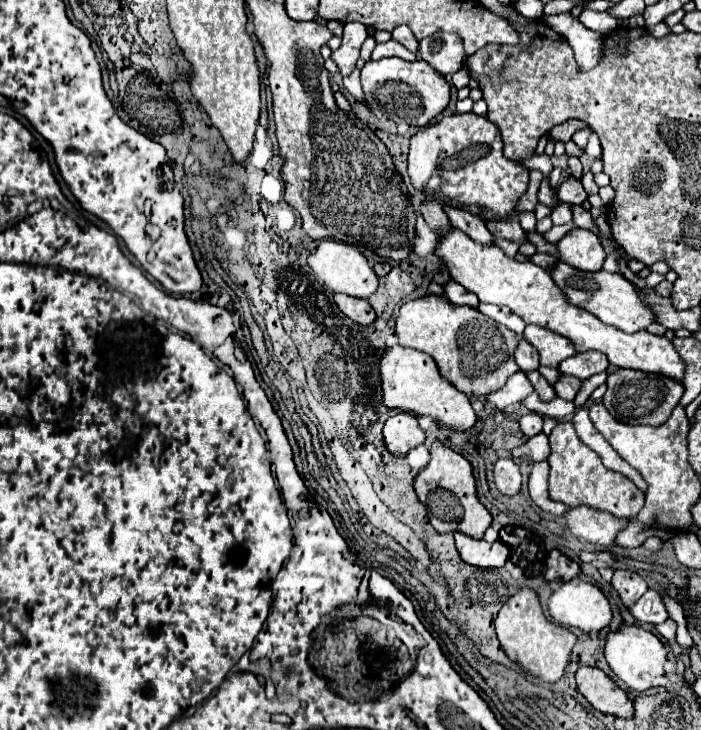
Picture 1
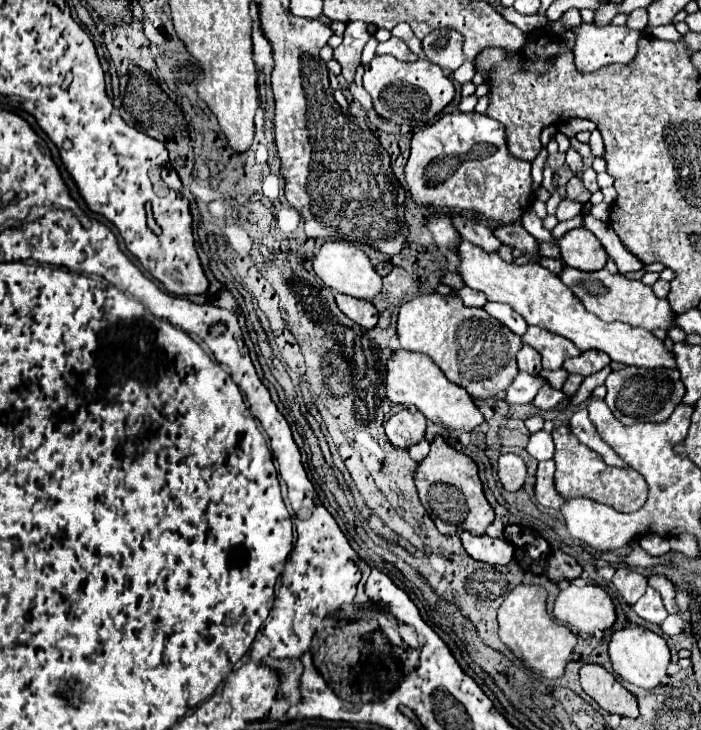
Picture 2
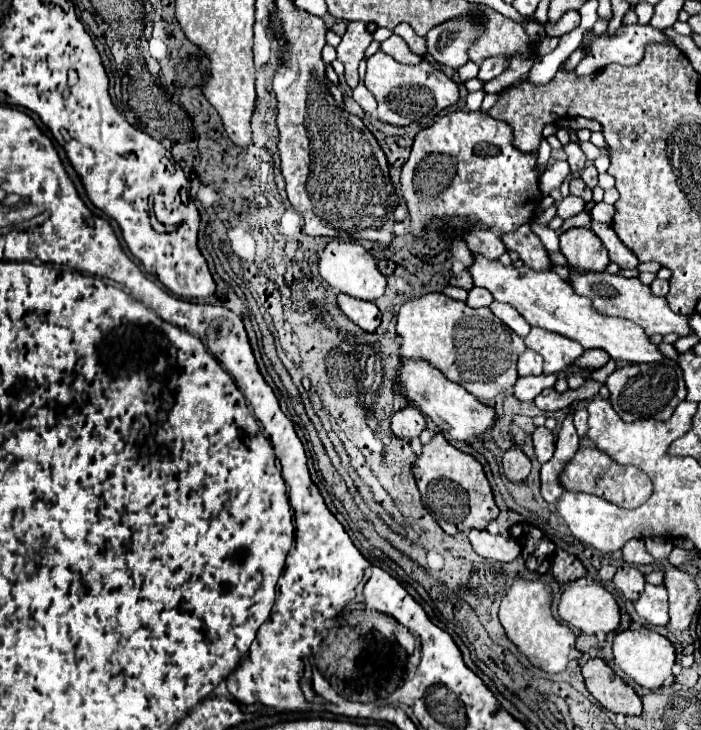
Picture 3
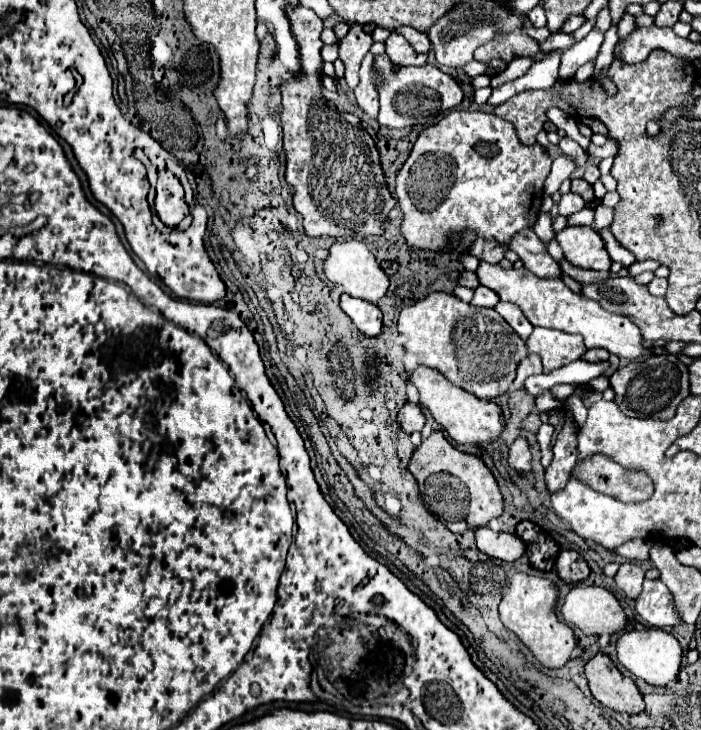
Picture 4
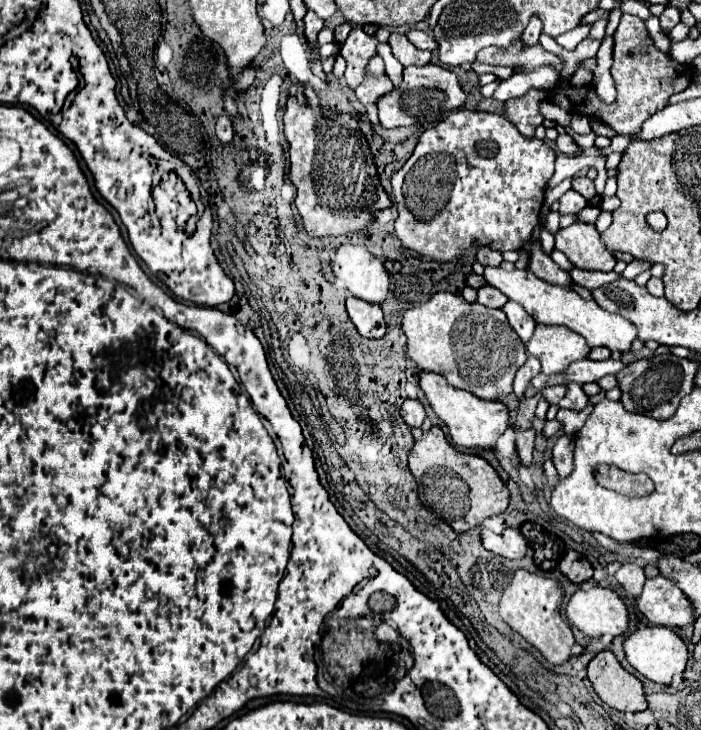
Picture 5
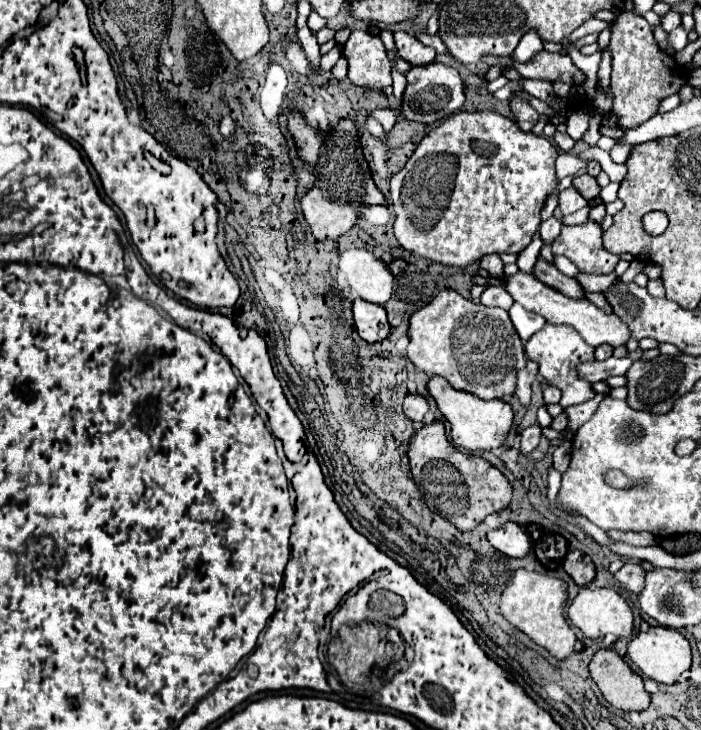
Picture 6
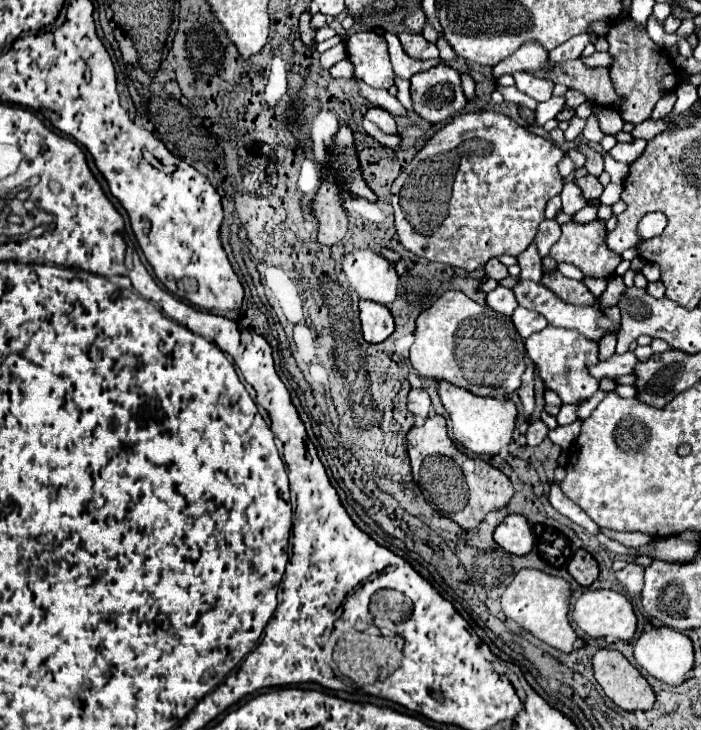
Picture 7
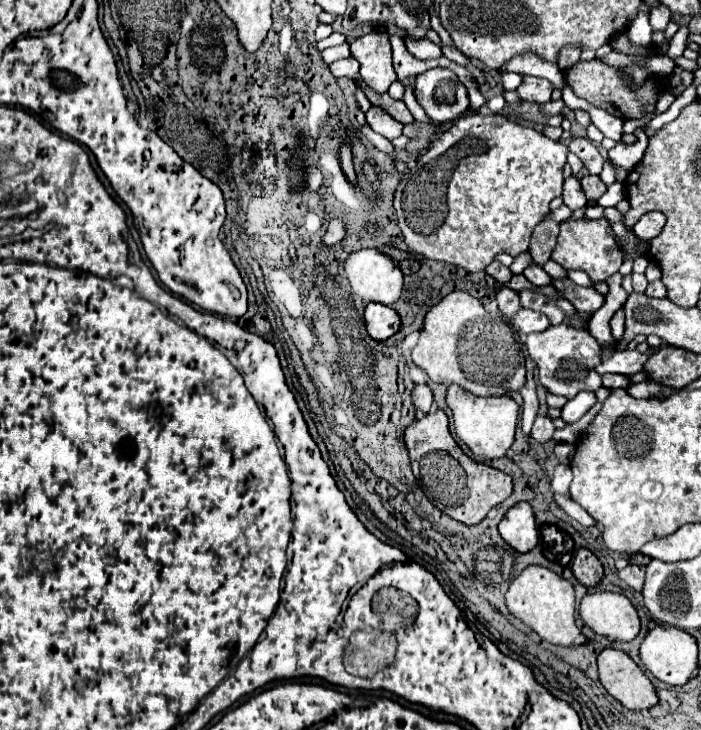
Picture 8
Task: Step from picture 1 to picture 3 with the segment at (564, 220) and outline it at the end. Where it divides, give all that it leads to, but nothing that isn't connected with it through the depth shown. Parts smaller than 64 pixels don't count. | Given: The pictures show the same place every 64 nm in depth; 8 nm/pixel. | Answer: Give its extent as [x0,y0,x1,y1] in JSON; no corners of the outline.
[558,196,584,220]

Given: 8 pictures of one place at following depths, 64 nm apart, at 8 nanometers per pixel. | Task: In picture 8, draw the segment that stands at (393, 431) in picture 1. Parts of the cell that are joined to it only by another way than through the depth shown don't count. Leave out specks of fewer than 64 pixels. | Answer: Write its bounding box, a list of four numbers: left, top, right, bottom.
[412,384,432,414]

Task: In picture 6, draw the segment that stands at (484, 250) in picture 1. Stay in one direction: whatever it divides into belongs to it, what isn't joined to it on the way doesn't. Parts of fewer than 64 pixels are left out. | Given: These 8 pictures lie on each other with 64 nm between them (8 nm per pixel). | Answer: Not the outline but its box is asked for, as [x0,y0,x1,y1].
[502,271,630,346]

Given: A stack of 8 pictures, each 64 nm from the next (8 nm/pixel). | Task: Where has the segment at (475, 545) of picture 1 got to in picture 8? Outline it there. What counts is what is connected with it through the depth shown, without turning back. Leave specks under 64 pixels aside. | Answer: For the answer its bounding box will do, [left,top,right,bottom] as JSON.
[498,504,540,554]

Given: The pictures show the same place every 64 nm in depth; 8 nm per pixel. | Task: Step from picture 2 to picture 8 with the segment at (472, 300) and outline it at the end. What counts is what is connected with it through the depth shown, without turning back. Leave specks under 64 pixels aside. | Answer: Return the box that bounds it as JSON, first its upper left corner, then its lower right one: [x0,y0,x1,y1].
[496,288,522,316]

